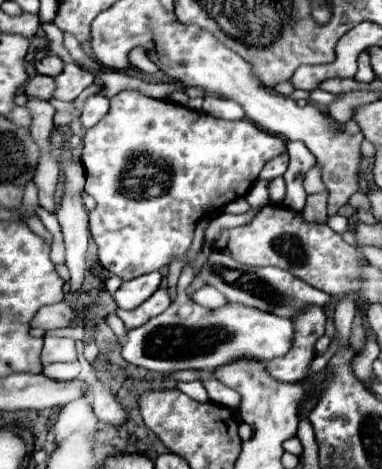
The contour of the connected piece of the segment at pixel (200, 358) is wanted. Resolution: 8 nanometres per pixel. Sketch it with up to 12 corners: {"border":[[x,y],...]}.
{"border":[[187,287],[125,334],[127,364],[169,374],[289,352],[291,320],[207,310]]}

